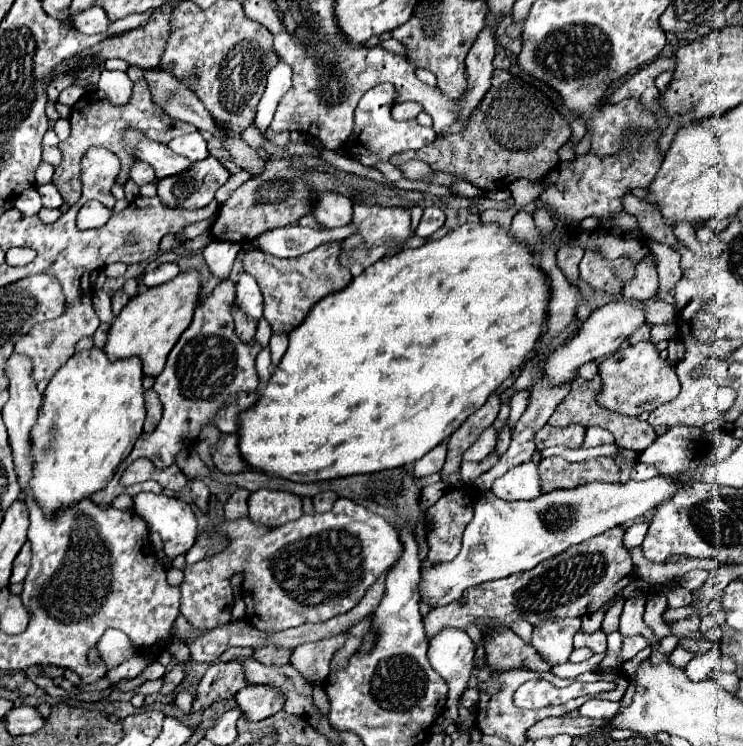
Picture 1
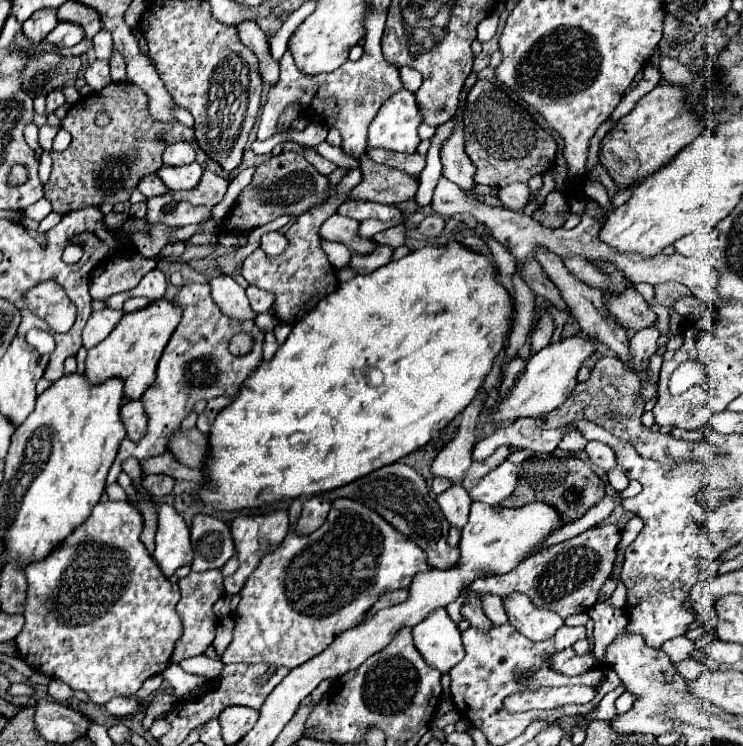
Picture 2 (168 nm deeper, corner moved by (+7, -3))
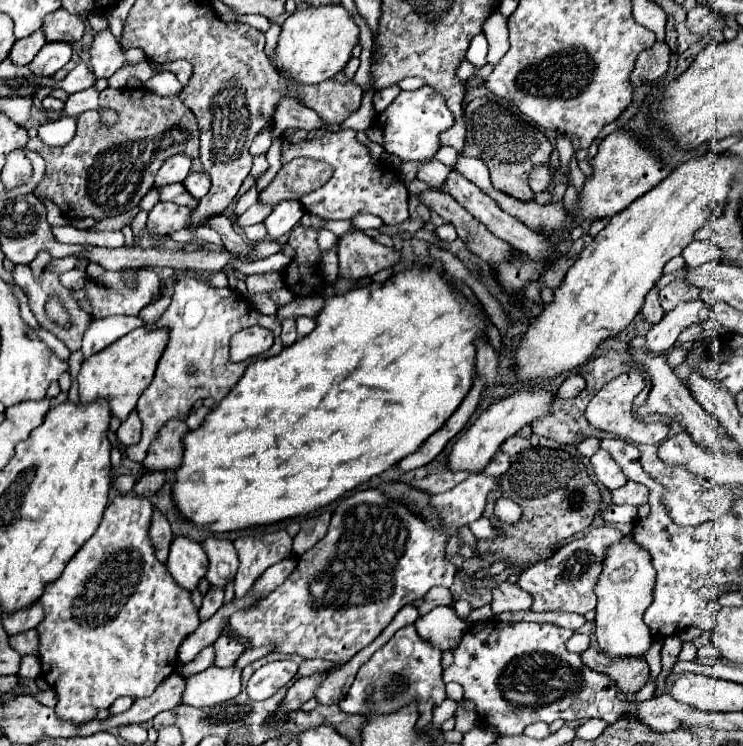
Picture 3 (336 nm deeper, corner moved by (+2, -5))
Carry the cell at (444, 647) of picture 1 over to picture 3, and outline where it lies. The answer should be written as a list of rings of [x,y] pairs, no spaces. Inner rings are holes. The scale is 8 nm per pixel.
[[[438,606],[430,610],[428,614],[420,616],[416,620],[418,636],[432,642],[440,650],[454,652],[456,646],[462,640],[462,634],[466,632],[468,624],[456,616],[456,612],[448,606]]]

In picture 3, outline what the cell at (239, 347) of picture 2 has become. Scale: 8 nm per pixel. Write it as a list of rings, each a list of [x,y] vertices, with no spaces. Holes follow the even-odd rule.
[[[254,326],[236,332],[230,340],[230,360],[242,362],[252,356],[260,356],[274,344],[274,334],[268,328]]]

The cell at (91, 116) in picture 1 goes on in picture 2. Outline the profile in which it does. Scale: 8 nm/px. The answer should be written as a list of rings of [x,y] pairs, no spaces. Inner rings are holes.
[[[111,82],[109,86],[105,86],[105,90],[83,96],[67,112],[67,120],[63,120],[63,128],[65,124],[67,124],[67,132],[71,134],[71,144],[67,150],[53,154],[51,178],[45,184],[45,198],[51,200],[53,212],[59,214],[67,214],[71,210],[91,206],[91,204],[117,204],[129,200],[129,194],[137,186],[137,182],[145,174],[153,174],[157,168],[161,168],[161,154],[169,144],[179,140],[193,142],[193,128],[187,128],[179,122],[161,124],[153,120],[147,112],[145,94],[131,82]],[[99,112],[105,112],[111,118],[107,126],[95,124]]]

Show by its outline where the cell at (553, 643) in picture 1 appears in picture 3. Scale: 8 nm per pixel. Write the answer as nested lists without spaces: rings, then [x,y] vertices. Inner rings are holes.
[[[508,580],[492,588],[492,612],[518,612],[518,610],[530,610],[532,596],[518,588],[516,584],[510,584]]]

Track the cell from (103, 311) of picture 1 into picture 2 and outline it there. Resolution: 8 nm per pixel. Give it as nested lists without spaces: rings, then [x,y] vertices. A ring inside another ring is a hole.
[[[111,308],[93,312],[83,328],[83,346],[93,348],[103,338],[107,338],[115,328],[115,324],[121,320],[121,316],[123,316],[123,310],[111,310]]]

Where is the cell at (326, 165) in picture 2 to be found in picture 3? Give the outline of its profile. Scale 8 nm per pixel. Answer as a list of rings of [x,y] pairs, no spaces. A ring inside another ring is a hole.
[[[294,130],[282,138],[280,162],[288,164],[298,156],[322,160],[334,166],[334,176],[328,184],[300,196],[300,204],[306,212],[316,214],[324,220],[350,220],[354,214],[368,212],[382,218],[382,222],[388,226],[400,224],[408,218],[408,190],[400,180],[398,170],[380,160],[374,160],[368,146],[356,138],[354,130]]]

